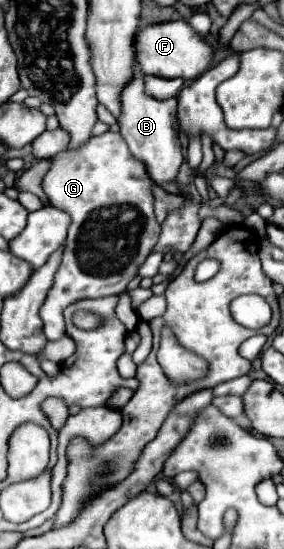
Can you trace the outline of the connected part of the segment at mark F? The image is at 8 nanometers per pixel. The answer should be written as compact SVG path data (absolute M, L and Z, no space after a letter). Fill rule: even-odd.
M167 21L167 23L153 23L137 31L137 39L133 41L135 47L135 63L145 75L167 77L167 79L193 79L203 73L209 63L213 49L199 37L187 21Z

